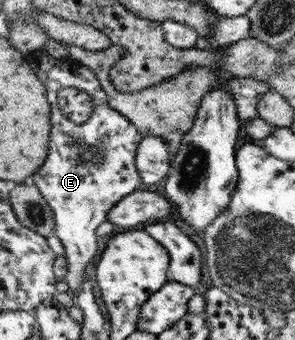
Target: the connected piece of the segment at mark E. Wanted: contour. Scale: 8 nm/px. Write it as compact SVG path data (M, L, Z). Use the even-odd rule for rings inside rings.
M39 51L32 53L36 57L32 59L32 65L36 65L36 73L40 73L44 81L48 81L48 97L52 97L52 125L56 125L56 129L52 129L52 153L48 153L44 169L40 169L40 173L34 173L32 179L54 211L54 235L58 236L66 249L64 255L68 265L65 282L70 287L68 294L75 298L79 289L82 289L80 277L86 269L86 263L96 255L96 227L107 222L108 213L120 200L143 185L143 179L135 165L135 157L143 137L129 118L108 105L107 93L89 67L76 64L68 58L41 55ZM64 87L82 89L94 100L92 115L80 125L72 123L56 105L58 90Z

